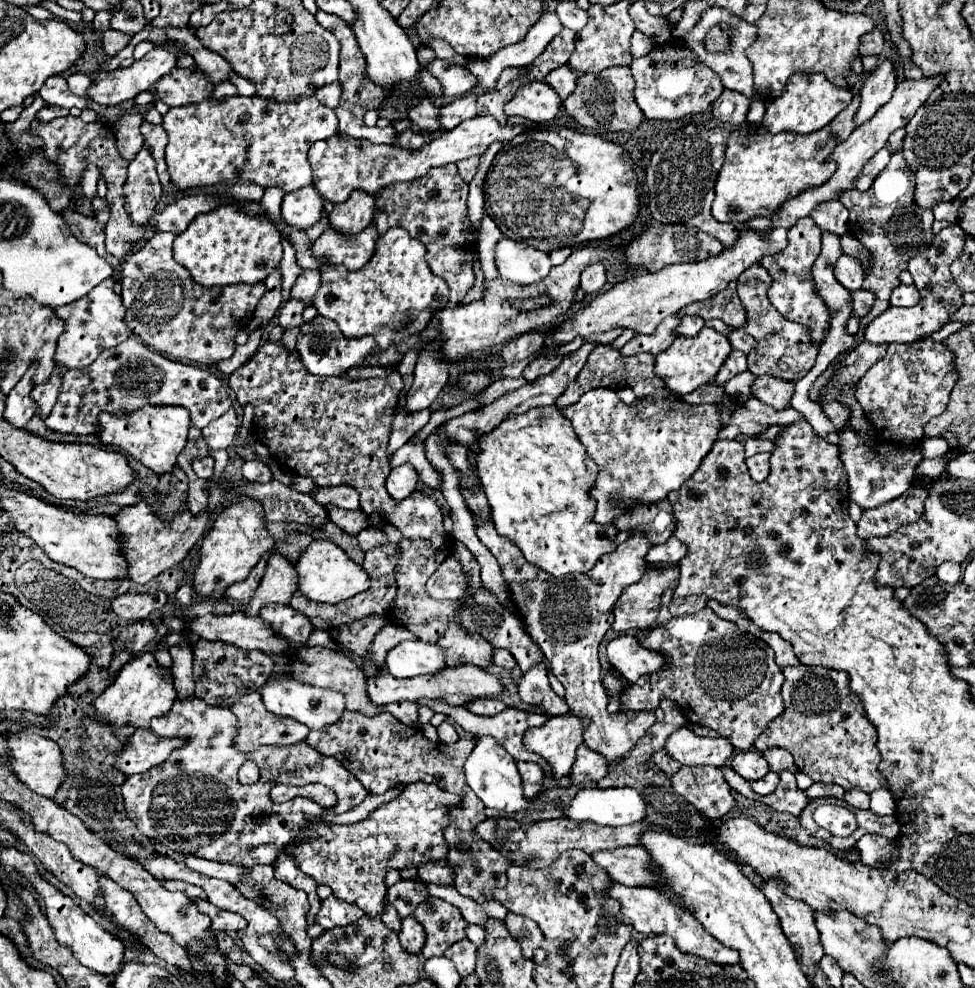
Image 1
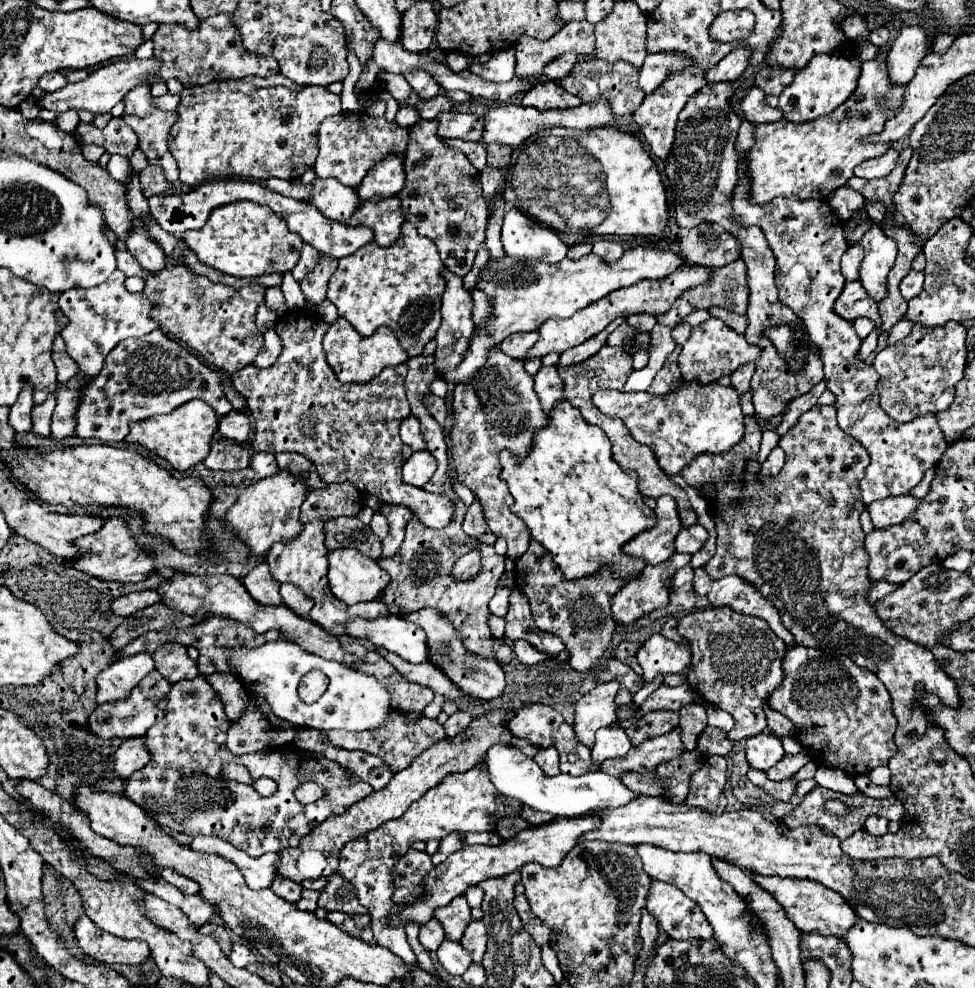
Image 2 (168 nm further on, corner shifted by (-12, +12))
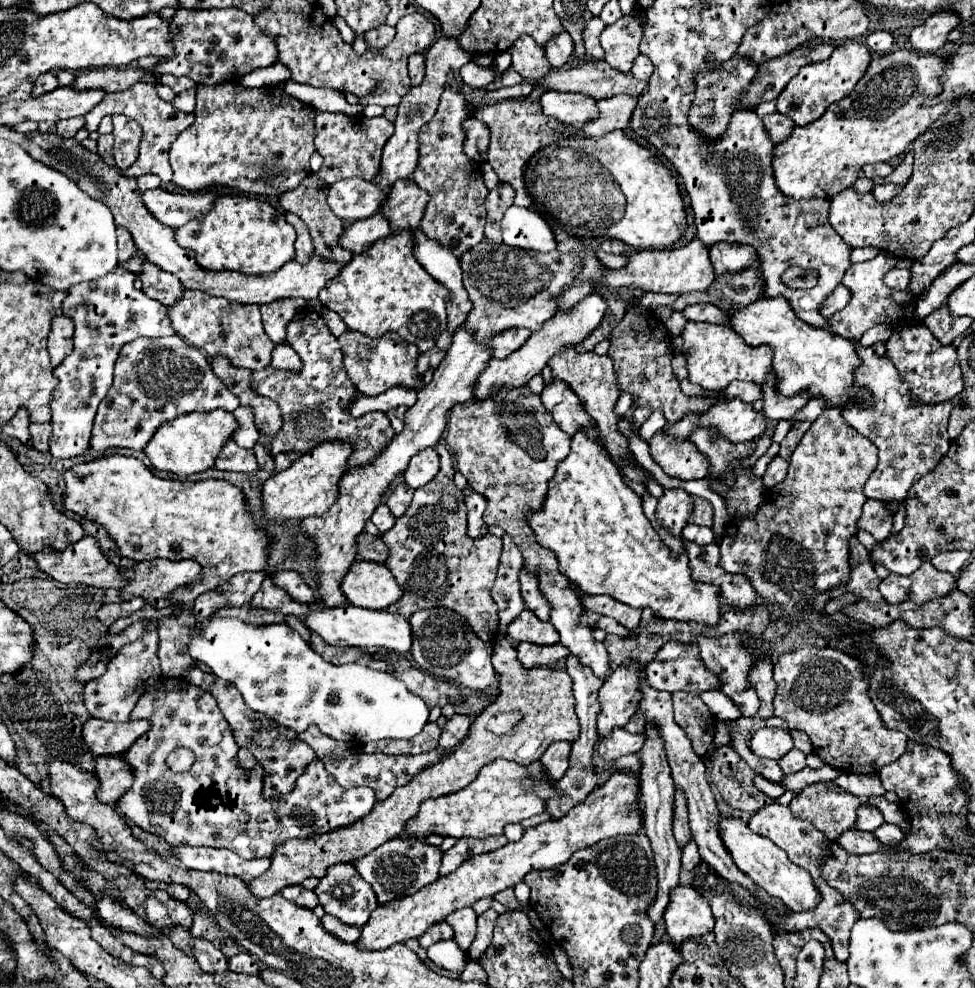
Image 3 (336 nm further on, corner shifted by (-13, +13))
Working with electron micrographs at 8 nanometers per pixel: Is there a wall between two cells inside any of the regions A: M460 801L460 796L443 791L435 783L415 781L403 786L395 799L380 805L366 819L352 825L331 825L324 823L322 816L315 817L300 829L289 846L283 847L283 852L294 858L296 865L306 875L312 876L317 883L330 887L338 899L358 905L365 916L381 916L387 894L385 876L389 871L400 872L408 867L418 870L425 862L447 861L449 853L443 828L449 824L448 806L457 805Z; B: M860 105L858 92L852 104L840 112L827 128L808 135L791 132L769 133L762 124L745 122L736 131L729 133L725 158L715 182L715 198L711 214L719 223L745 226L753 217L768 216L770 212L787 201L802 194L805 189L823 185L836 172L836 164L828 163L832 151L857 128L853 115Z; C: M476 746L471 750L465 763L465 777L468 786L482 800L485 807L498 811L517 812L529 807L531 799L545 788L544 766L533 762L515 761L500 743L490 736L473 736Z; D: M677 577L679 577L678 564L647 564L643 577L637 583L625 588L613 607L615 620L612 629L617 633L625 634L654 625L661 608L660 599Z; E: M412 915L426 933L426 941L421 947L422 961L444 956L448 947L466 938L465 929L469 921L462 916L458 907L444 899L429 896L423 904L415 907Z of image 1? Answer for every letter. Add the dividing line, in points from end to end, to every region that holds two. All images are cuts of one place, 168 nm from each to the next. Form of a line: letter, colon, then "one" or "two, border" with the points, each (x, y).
A: one
B: one
C: two, border (517, 762), (516, 768), (519, 773), (523, 794), (530, 800)
D: one
E: one

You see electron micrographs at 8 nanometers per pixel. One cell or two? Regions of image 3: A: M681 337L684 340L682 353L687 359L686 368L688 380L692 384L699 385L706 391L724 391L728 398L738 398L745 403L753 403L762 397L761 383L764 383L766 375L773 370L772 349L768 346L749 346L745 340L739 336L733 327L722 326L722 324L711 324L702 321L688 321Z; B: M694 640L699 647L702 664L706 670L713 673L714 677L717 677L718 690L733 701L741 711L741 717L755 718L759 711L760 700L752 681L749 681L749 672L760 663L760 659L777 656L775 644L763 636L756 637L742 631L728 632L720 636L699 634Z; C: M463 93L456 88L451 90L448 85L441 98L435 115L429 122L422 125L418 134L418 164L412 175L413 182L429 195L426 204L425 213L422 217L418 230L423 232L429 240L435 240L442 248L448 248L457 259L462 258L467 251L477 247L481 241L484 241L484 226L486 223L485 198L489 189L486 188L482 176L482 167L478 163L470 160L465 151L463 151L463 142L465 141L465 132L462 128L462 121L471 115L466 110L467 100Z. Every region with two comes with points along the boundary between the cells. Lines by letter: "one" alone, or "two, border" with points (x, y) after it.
A: two, border (759, 385), (755, 381), (734, 379), (724, 390)
B: one
C: one

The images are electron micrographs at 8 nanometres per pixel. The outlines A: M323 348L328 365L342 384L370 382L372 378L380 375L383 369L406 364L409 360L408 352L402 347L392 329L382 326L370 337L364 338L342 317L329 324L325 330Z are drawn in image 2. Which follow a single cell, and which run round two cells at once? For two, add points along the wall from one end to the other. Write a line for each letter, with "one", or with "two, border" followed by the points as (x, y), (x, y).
A: one

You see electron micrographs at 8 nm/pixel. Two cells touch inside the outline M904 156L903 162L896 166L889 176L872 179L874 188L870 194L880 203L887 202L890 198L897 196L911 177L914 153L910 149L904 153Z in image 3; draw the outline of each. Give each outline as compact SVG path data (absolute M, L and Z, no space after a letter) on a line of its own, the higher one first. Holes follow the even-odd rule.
M910 150L904 153L903 162L896 166L891 174L887 177L876 177L872 179L874 185L895 184L904 185L911 177L912 166L914 163L914 153Z
M885 184L885 185L874 185L874 188L870 191L870 194L875 200L880 203L884 203L897 196L903 189L903 185Z

